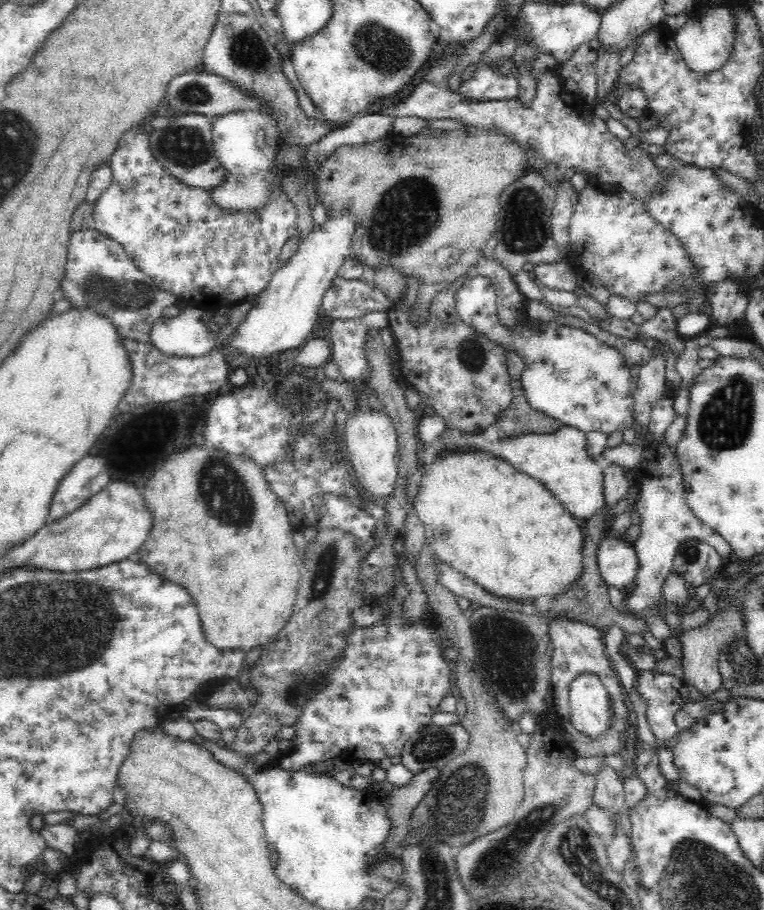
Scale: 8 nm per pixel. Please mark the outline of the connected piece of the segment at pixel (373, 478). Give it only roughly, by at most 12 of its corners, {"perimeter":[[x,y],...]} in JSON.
{"perimeter":[[385,411],[354,413],[343,452],[362,490],[388,500],[400,463]]}

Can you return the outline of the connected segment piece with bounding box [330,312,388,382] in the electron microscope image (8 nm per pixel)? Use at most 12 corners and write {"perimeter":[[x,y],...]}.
{"perimeter":[[371,312],[330,328],[334,362],[344,382],[369,368],[363,346],[388,313]]}

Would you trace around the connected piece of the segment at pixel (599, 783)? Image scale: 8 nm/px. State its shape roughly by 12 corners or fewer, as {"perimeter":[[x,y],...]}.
{"perimeter":[[608,763],[595,770],[593,807],[625,809],[622,778]]}

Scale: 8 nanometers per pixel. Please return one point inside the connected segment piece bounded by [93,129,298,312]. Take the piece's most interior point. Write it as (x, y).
(189, 246)

